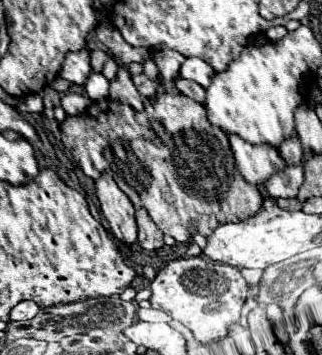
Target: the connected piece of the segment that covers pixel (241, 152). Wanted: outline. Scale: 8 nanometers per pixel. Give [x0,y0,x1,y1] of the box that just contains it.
[229,135,285,185]

